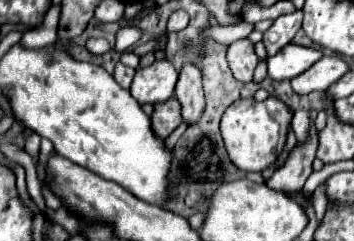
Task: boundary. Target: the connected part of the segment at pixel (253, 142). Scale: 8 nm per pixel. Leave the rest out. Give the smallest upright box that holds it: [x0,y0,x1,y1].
[221,98,291,172]

